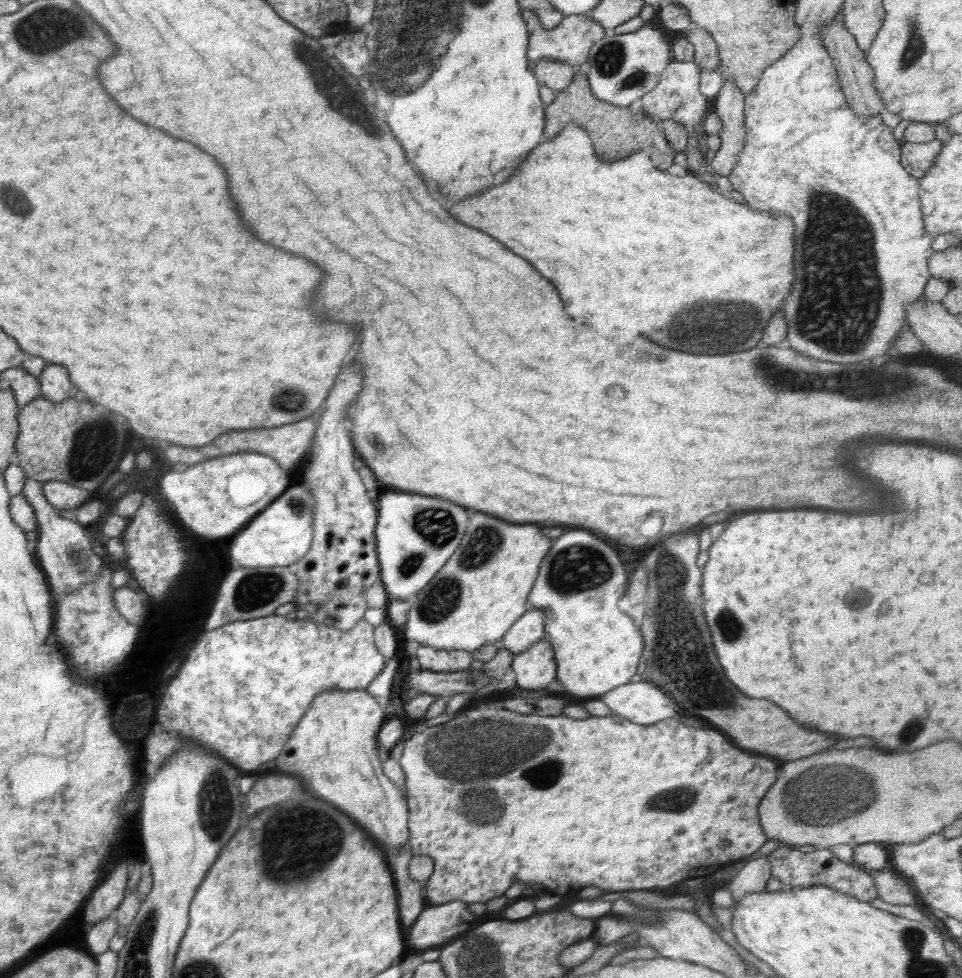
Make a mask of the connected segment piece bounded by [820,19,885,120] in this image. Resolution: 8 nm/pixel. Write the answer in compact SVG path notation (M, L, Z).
M840 19L828 24L824 30L820 30L820 39L825 44L826 50L832 57L836 68L840 87L845 94L850 108L859 117L868 117L869 120L880 120L880 110L885 108L880 95L874 87L874 73L865 59L865 52L858 49L852 34L846 30Z

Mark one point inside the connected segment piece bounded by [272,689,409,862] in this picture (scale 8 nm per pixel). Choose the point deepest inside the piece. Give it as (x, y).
(333, 749)

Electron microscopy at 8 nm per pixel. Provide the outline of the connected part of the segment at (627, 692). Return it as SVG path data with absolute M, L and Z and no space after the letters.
M630 681L613 688L599 699L613 713L636 724L654 724L665 718L680 715L679 706L674 704L673 698L652 682Z

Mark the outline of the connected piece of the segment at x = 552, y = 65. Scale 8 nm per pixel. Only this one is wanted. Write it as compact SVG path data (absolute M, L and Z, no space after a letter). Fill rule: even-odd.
M538 59L534 64L533 74L536 80L554 92L566 88L576 76L576 66L558 59Z

